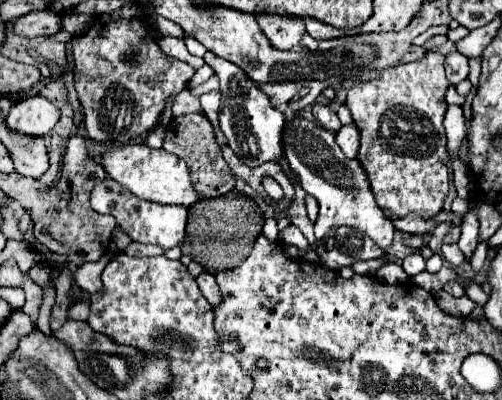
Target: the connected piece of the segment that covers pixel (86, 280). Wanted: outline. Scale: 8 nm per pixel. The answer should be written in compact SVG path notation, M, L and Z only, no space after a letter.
M110 252L110 254L104 254L98 262L88 262L86 266L78 268L78 270L74 272L74 282L76 282L82 290L86 290L86 292L98 292L98 290L100 290L100 274L102 274L106 262L108 262L112 256L114 256L112 252Z

